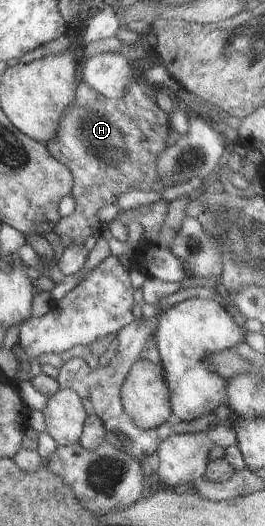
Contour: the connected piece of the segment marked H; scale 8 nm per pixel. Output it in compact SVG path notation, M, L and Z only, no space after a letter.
M133 80L125 89L122 91L122 96L120 98L108 98L102 96L100 93L97 93L93 88L89 88L86 83L79 82L74 91L74 98L69 104L67 110L64 111L64 114L60 117L60 122L56 127L56 137L51 141L47 142L46 148L47 151L55 158L59 163L62 163L71 173L72 177L72 188L70 191L71 197L74 199L74 211L67 215L66 217L59 218L55 225L52 228L52 231L59 235L67 235L71 239L71 244L73 246L81 246L84 238L91 235L91 237L98 238L101 235L101 223L99 218L97 218L97 210L108 203L115 204L116 199L123 194L125 191L131 191L131 189L139 189L141 191L156 191L157 193L162 193L163 185L160 182L157 173L157 156L161 153L162 149L165 149L165 146L171 141L172 134L171 129L168 125L168 116L163 110L161 110L155 104L155 88L152 85L140 80Z

